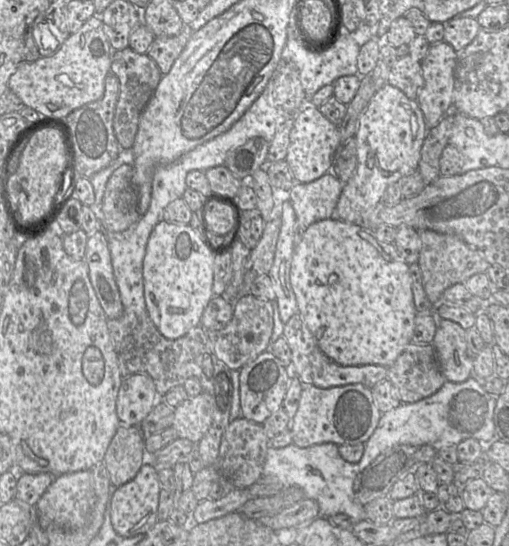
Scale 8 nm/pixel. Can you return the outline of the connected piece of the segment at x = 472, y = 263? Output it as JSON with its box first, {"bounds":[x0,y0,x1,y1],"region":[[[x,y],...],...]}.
{"bounds":[418,230,489,306],"region":[[[433,230],[420,231],[422,247],[418,260],[422,272],[423,288],[429,301],[436,306],[444,291],[456,283],[464,283],[474,274],[486,272],[489,262],[460,237]]]}

